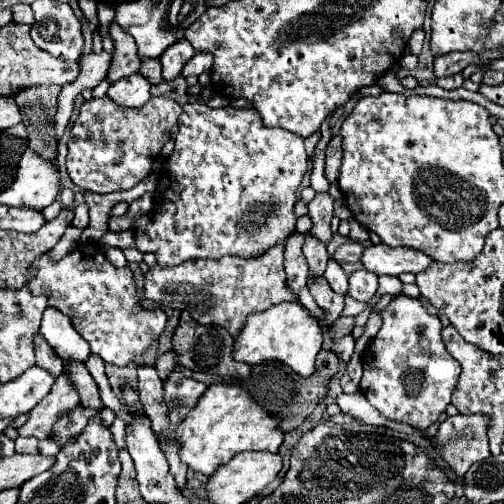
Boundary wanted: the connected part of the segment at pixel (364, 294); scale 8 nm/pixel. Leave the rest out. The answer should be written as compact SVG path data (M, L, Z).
M360 268L350 274L350 288L348 294L360 302L370 302L370 298L378 290L378 276L374 272L368 272L366 268Z

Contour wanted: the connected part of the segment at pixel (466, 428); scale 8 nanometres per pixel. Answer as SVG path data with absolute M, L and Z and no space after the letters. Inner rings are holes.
M456 414L448 416L430 444L450 464L454 474L462 478L474 462L491 456L488 443L490 416Z

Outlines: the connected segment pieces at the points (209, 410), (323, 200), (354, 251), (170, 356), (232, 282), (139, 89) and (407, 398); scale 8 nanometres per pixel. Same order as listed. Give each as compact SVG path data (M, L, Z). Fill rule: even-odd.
M212 384L200 396L198 404L190 410L190 414L176 426L176 436L180 440L178 454L180 454L180 460L184 464L188 464L194 472L212 476L220 466L228 464L232 460L232 456L238 452L246 452L246 450L278 452L278 448L282 444L282 432L276 428L278 428L278 420L274 420L270 414L266 414L266 410L262 406L254 404L254 400L250 400L250 396L246 396L246 392L242 392L242 388L226 386L226 384Z
M324 192L324 194L316 194L314 200L308 204L308 216L312 218L314 226L310 232L314 232L314 236L318 236L318 240L322 242L330 242L330 218L334 216L334 198Z
M346 242L336 250L336 254L332 258L338 260L340 264L344 264L344 262L360 262L364 250L366 250L366 244L362 244L362 242Z
M174 348L166 350L164 354L160 354L158 360L156 360L156 364L154 364L154 368L158 370L158 376L160 376L162 382L168 380L168 376L172 374L172 370L174 370L176 366L178 366L178 352L176 352Z
M288 238L280 240L276 246L268 248L266 252L242 258L242 256L222 256L220 260L214 258L198 258L198 260L186 260L178 266L154 266L146 274L144 282L144 294L150 300L160 302L164 308L178 308L188 310L196 320L202 320L204 324L218 324L224 326L232 336L240 336L246 318L250 314L268 310L270 304L278 304L284 300L298 300L288 288L286 288L286 274L284 274L284 248Z
M132 74L132 76L126 76L118 82L114 82L108 90L108 96L116 104L122 104L128 108L138 108L138 106L144 106L152 98L150 88L152 88L152 84L148 78L144 78L142 74Z
M398 294L396 300L382 310L382 328L360 358L364 368L360 392L384 418L426 430L450 404L460 366L458 360L446 352L440 332L440 318L428 314L416 298Z

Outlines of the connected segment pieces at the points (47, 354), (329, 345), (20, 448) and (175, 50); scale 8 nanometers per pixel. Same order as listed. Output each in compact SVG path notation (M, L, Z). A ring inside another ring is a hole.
M36 334L34 338L34 348L36 348L36 364L40 368L46 368L54 372L54 376L60 376L62 372L62 358L56 354L56 350L46 342L42 334Z
M320 320L320 324L324 326L324 344L322 344L322 348L324 350L332 350L332 352L336 352L336 354L340 354L342 356L342 360L350 360L350 356L352 356L352 352L354 352L354 338L352 338L352 334L348 334L348 336L344 336L344 338L340 338L340 340L332 340L328 334L326 334L326 330L328 330L328 324L326 322L322 322Z
M18 438L16 440L16 452L28 452L28 454L40 454L40 448L38 448L40 440L38 438Z
M182 38L182 40L178 40L178 44L172 44L170 48L166 48L166 52L160 58L164 80L174 80L176 76L180 76L184 64L194 54L196 54L196 50L192 48L192 44L186 38Z

